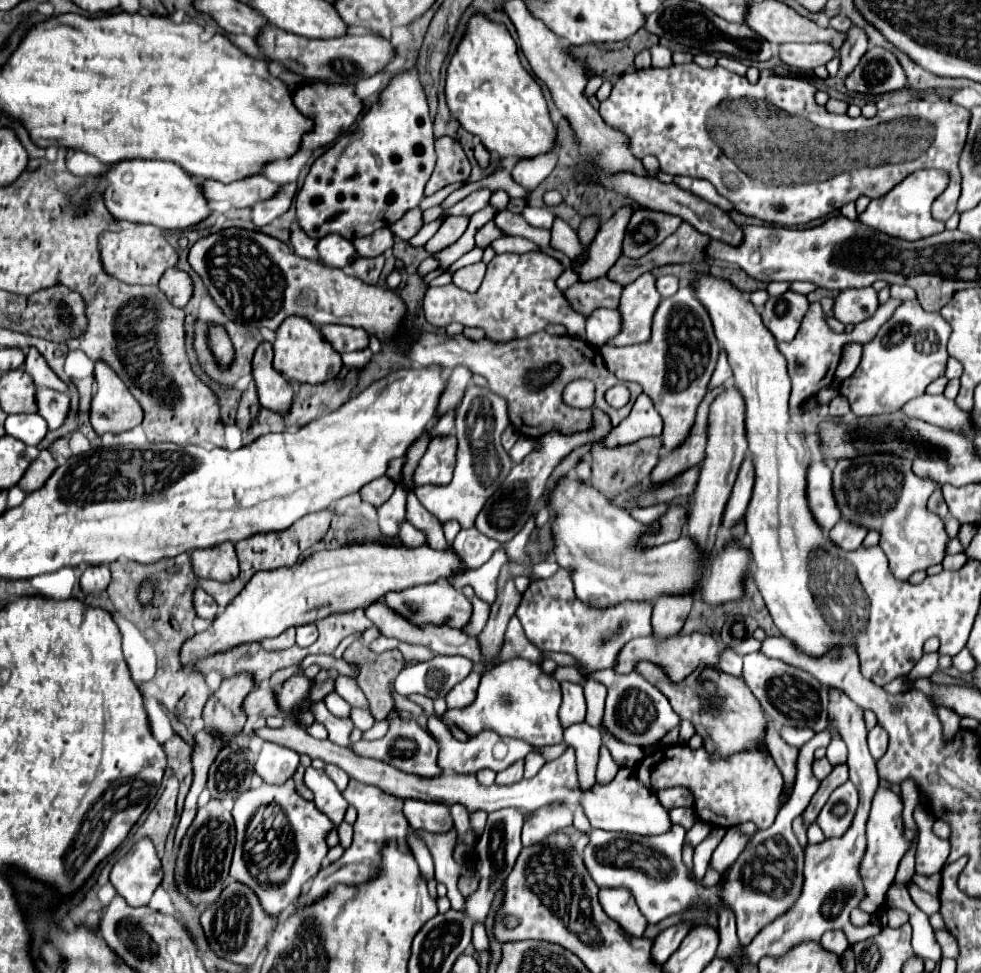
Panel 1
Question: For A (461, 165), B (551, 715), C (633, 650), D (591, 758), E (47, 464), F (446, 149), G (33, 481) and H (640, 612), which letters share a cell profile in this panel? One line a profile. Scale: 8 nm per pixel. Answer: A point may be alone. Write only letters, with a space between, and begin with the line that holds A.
A F
B
C
D
E G
H

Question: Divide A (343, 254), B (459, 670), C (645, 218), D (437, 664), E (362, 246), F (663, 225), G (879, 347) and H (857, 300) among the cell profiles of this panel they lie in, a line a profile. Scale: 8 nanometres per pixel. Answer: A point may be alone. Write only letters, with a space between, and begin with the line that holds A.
A
B D
C F
E
G
H

